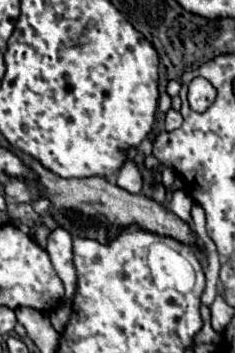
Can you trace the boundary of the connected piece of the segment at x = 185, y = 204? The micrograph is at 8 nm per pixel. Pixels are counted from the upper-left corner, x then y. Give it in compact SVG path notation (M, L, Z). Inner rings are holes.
M175 189L173 191L173 201L171 201L171 211L181 217L183 221L191 223L191 205L193 205L193 199L189 197L189 193L185 189Z

